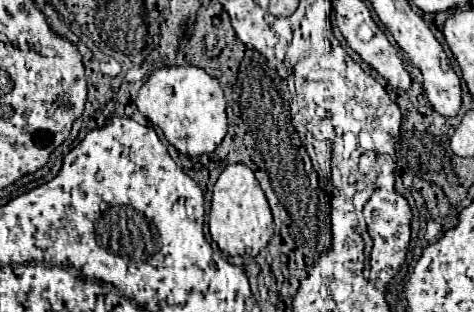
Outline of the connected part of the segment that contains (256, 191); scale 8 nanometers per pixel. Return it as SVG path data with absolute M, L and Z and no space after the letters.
M228 165L214 185L208 229L226 255L258 255L274 235L274 221L254 171L246 165Z

